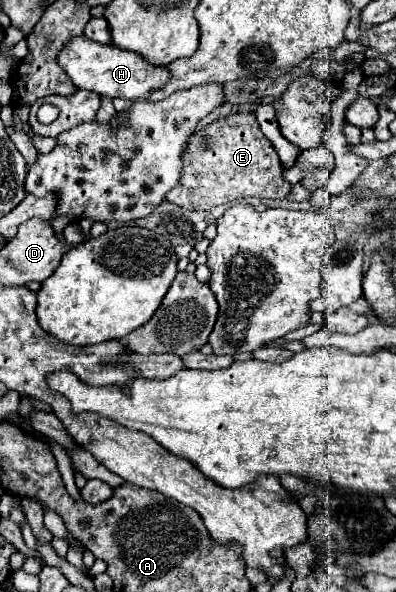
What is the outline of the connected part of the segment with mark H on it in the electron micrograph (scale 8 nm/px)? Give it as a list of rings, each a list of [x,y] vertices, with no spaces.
[[[76,36],[68,44],[64,44],[64,48],[58,54],[58,64],[64,68],[64,72],[70,76],[76,88],[92,90],[100,96],[110,96],[110,98],[140,100],[146,98],[152,90],[164,86],[170,78],[166,68],[156,68],[144,62],[142,56],[134,52],[120,50],[110,44],[98,44],[84,36]]]

